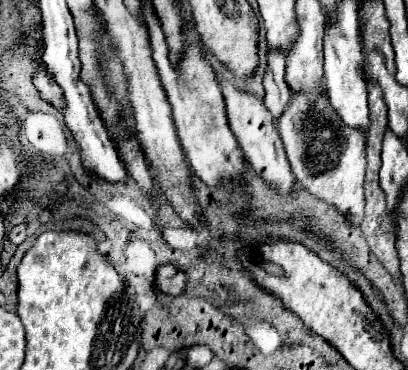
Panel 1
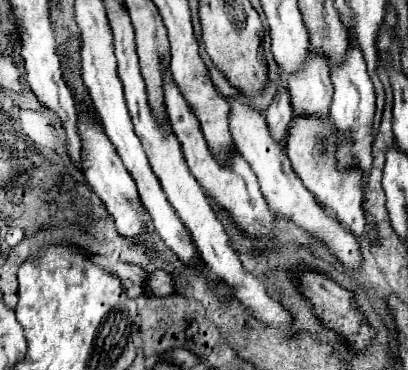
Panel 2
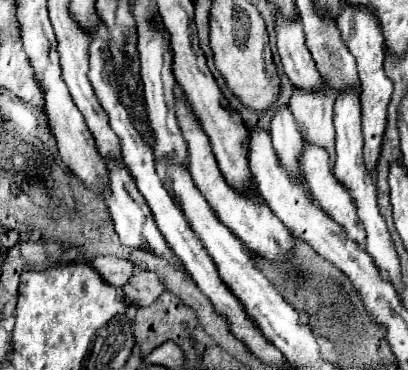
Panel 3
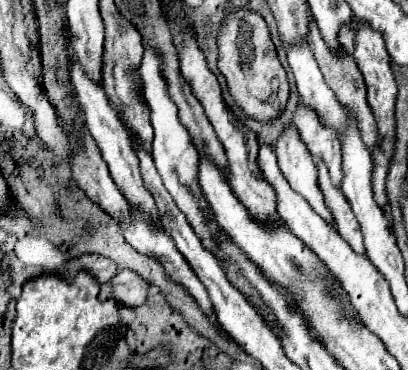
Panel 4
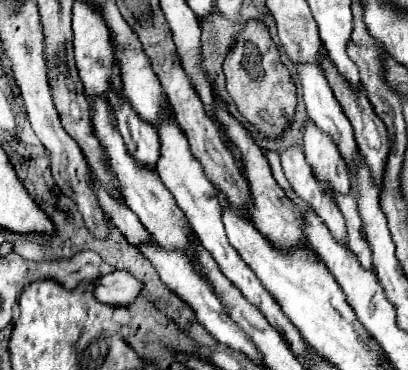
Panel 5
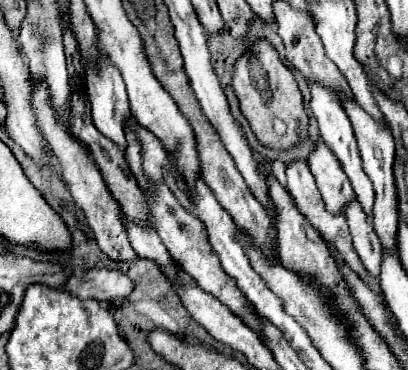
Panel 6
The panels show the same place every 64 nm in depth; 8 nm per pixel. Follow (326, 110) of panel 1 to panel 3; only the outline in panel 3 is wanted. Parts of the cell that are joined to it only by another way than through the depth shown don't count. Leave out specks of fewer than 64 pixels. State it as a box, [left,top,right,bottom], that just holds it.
[298,140,364,244]

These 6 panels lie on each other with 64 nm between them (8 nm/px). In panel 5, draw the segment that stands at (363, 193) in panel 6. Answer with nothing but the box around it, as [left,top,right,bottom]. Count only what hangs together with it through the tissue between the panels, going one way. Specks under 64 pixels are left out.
[296,62,356,164]

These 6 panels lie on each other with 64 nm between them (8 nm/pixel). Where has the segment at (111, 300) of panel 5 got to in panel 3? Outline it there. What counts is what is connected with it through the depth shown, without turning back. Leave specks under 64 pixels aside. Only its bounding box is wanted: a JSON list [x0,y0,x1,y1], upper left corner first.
[122,270,166,306]

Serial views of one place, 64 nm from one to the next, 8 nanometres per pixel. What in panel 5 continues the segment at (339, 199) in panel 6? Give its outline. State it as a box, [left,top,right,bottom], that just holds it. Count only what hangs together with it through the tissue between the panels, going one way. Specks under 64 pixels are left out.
[302,120,350,194]

